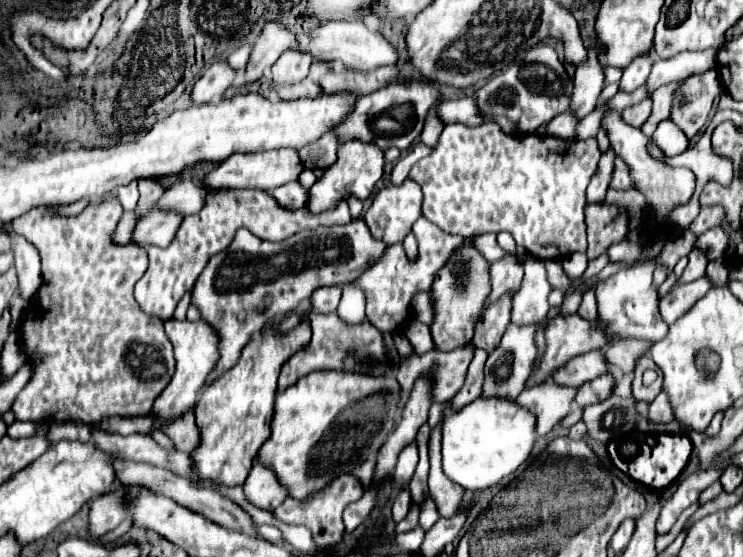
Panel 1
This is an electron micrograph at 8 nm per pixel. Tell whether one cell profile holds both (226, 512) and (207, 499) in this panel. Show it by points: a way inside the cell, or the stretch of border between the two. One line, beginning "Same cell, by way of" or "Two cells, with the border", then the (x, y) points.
Same cell, by way of (216, 511)

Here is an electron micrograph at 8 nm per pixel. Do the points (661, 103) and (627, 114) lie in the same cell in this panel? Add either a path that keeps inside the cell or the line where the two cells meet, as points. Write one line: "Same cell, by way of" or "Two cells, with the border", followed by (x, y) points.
Two cells, with the border (641, 129), (644, 126), (644, 123), (647, 121), (647, 118), (649, 118), (649, 116), (651, 115), (651, 99)

